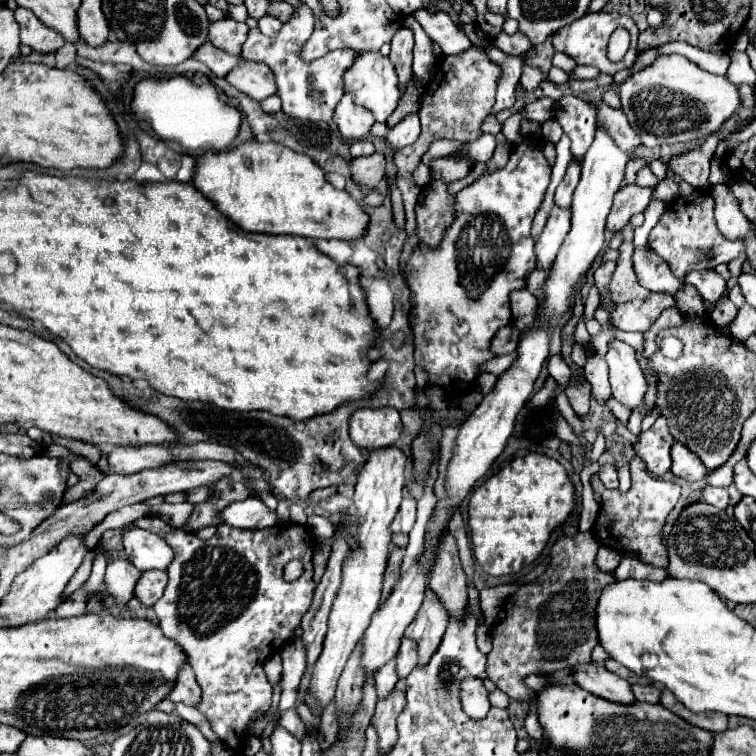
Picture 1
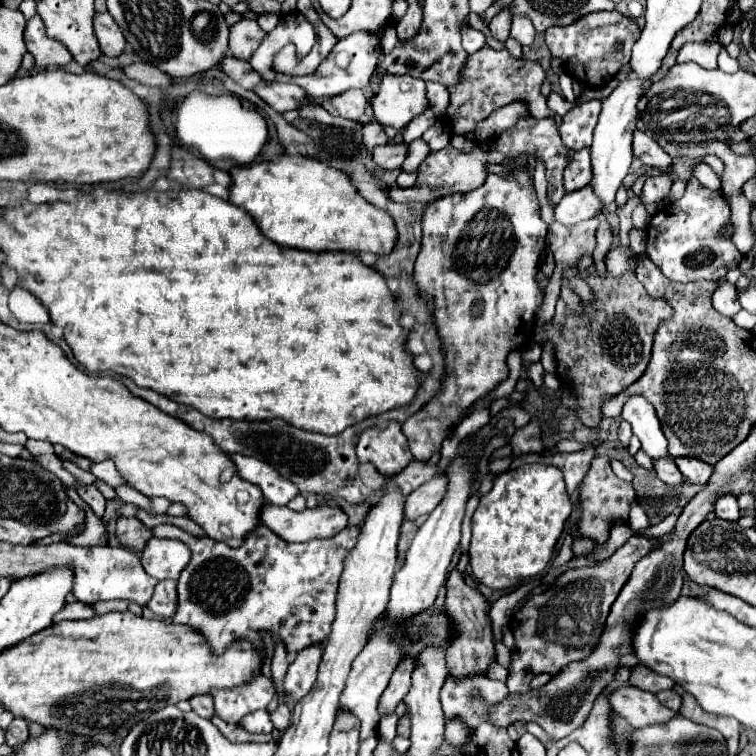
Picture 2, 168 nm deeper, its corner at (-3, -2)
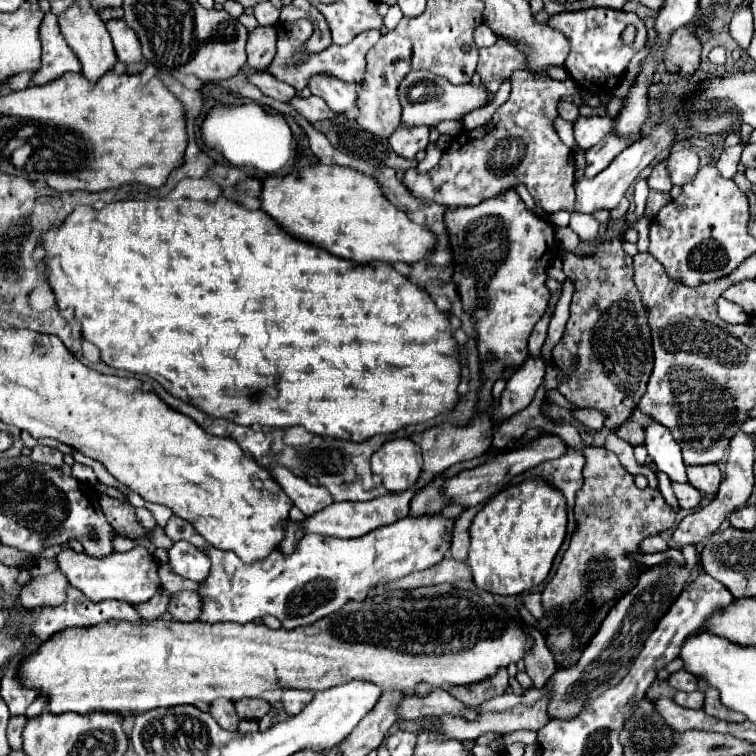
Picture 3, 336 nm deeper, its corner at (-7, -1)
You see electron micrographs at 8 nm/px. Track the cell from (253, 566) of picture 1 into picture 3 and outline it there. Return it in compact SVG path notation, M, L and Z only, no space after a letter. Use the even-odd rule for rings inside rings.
M423 514L423 516L407 516L395 524L381 526L379 530L373 530L371 534L365 534L363 538L331 538L321 534L305 534L299 546L291 556L281 554L279 550L273 550L267 558L243 564L235 554L225 550L215 550L203 536L195 532L195 528L189 522L183 522L179 516L171 516L165 534L169 538L183 538L191 542L195 548L203 548L207 556L211 558L211 574L205 584L201 584L201 596L203 596L203 614L201 622L237 622L247 624L253 620L261 620L265 614L273 614L281 620L283 628L293 630L297 626L307 626L319 618L325 618L331 612L337 612L349 598L365 598L367 592L373 586L379 586L383 582L391 582L397 578L403 578L415 570L425 570L435 564L439 564L451 546L451 532L455 528L453 518L443 518L441 514Z

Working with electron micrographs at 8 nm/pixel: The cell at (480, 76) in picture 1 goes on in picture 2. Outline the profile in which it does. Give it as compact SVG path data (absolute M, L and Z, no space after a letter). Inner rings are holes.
M485 45L481 51L467 57L465 65L459 71L459 83L447 87L449 91L449 105L445 109L445 117L451 123L453 135L467 135L473 133L477 123L489 117L495 109L509 105L511 101L525 101L531 107L533 117L547 117L551 115L557 125L559 119L555 113L547 109L547 99L539 93L539 87L545 79L545 71L539 63L529 59L515 59L507 53L507 49L495 51L489 45Z

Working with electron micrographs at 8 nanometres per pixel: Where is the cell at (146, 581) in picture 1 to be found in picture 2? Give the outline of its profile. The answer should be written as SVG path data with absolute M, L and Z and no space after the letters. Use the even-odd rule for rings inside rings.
M171 579L159 581L155 591L153 591L153 597L147 603L147 607L155 615L169 619L175 613L175 581L171 581Z

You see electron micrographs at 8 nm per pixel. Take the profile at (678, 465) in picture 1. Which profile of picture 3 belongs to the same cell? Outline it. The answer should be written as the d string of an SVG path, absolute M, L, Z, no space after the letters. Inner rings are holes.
M689 466L687 468L687 476L689 476L689 484L695 486L699 492L703 494L711 494L715 496L721 484L721 472L719 466Z

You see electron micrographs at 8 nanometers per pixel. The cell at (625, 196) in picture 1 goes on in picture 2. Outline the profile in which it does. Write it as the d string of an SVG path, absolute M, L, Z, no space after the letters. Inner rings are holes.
M661 175L649 177L643 185L643 191L641 191L641 203L651 205L651 203L657 203L657 201L663 201L669 195L671 183L673 183L671 175L669 177L661 177Z

